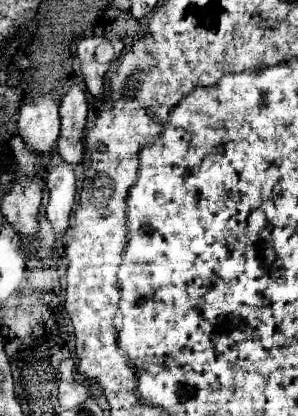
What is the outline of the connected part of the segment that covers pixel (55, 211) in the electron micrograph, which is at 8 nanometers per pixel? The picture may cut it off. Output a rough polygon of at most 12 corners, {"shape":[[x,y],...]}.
{"shape":[[60,163],[46,179],[46,217],[62,233],[76,197],[74,165]]}

